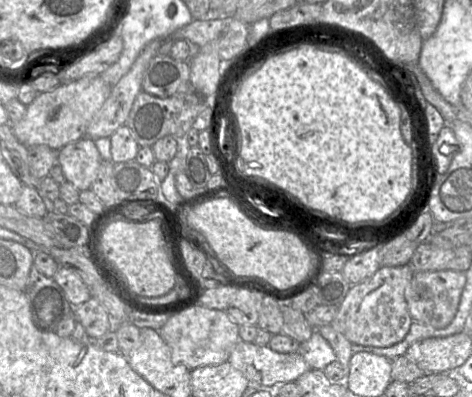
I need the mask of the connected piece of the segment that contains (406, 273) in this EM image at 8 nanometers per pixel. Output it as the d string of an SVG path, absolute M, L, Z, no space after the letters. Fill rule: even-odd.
M409 264L381 266L369 279L351 285L331 325L352 344L389 347L399 343L405 338L413 322L405 300L405 290L414 274Z

